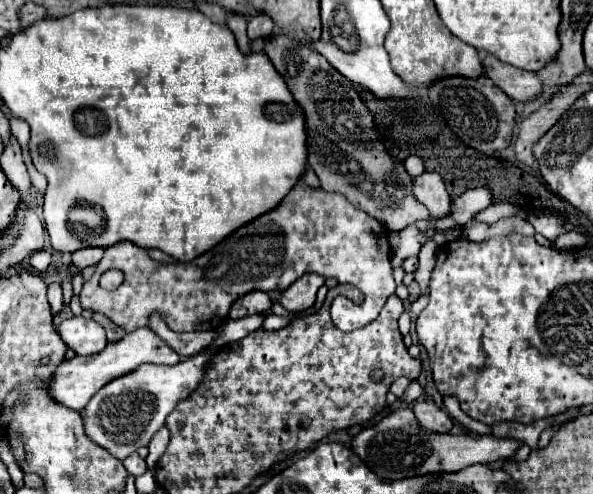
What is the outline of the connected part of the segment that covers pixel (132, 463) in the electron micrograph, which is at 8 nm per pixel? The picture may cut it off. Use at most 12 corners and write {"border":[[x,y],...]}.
{"border":[[138,453],[124,459],[124,467],[134,477],[144,475],[148,469]]}

